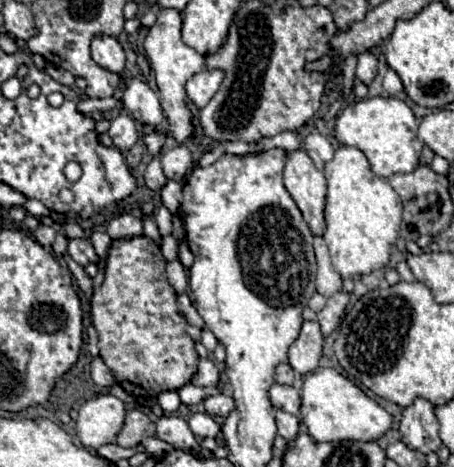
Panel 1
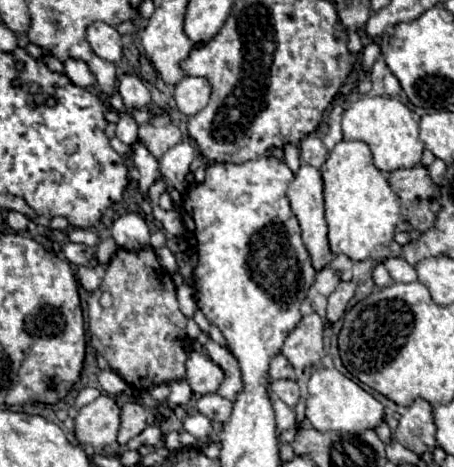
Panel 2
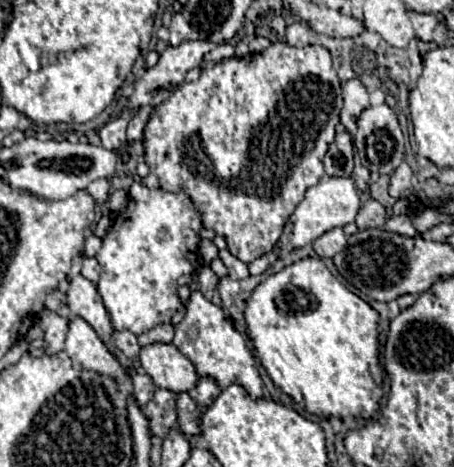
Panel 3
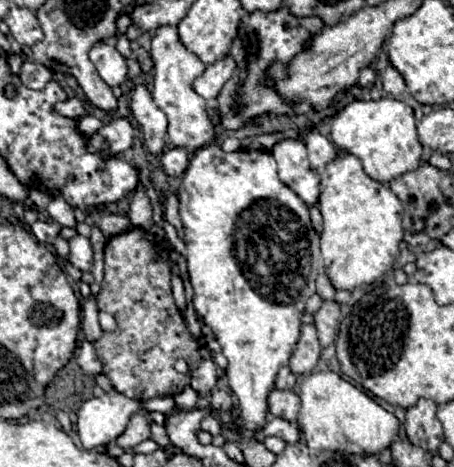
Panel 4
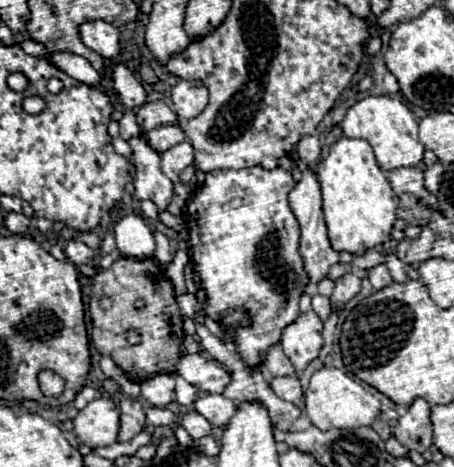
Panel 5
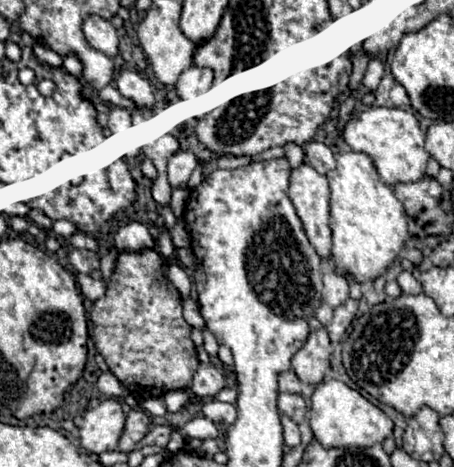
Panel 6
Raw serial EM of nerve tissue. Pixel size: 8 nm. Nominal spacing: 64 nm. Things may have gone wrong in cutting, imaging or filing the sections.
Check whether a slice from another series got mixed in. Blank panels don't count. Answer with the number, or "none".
3

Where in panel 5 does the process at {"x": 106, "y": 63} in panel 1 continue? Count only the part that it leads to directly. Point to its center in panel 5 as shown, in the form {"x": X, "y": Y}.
{"x": 104, "y": 39}

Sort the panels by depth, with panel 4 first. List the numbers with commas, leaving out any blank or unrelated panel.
4, 1, 6, 2, 5

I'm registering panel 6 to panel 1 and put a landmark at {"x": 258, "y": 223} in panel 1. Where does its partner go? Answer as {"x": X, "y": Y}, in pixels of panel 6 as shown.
{"x": 262, "y": 230}

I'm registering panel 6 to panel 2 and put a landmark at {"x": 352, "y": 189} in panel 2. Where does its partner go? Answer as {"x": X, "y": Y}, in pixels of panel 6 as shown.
{"x": 357, "y": 198}

